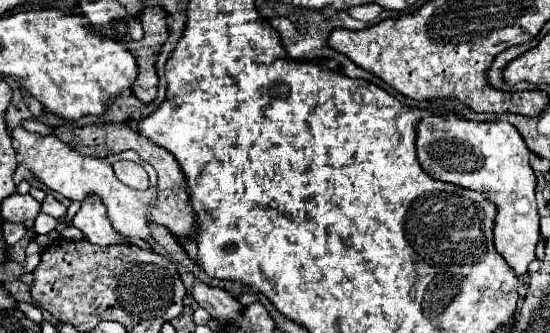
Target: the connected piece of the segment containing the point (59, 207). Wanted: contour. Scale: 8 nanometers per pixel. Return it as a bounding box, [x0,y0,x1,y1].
[41,196,67,218]

